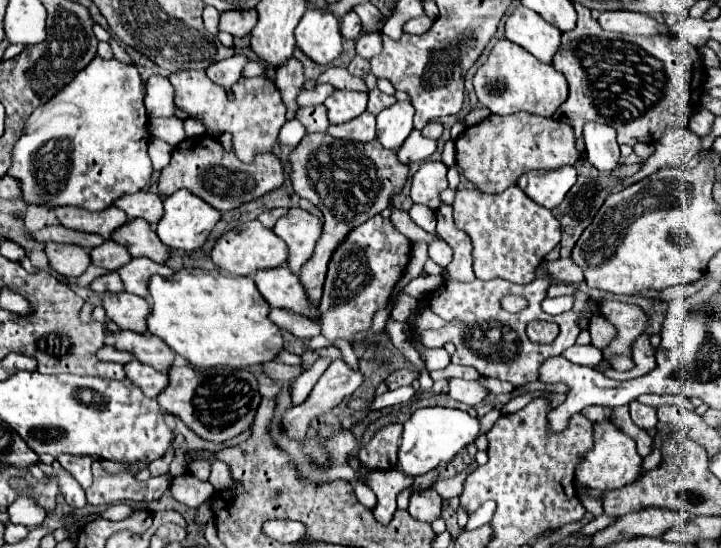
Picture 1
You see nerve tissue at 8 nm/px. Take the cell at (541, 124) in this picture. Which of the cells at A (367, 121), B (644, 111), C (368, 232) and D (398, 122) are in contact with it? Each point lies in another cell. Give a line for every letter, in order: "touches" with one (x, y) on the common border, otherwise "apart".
A: apart
B: touches (572, 129)
C: apart
D: apart

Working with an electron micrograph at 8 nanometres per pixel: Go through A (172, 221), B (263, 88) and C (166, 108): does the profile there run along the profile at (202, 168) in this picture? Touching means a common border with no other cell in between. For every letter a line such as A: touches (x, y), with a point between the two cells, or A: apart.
A: touches (195, 195)
B: touches (253, 159)
C: apart

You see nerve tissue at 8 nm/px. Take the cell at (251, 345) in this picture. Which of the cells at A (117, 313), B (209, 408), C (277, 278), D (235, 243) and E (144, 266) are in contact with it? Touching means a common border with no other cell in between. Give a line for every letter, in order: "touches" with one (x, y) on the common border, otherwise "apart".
A: touches (149, 313)
B: touches (215, 366)
C: touches (260, 292)
D: touches (232, 275)
E: touches (153, 275)

